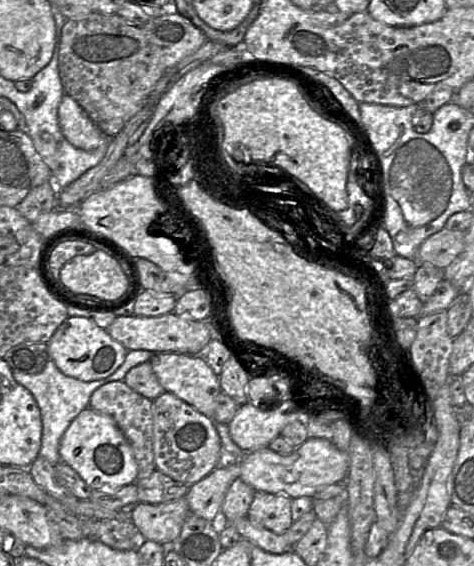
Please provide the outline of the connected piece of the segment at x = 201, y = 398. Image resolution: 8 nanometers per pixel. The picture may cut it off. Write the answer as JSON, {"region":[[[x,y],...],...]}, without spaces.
{"region":[[[156,353],[150,360],[152,370],[165,391],[171,392],[205,416],[212,418],[215,399],[221,391],[219,376],[203,356],[181,353]]]}

